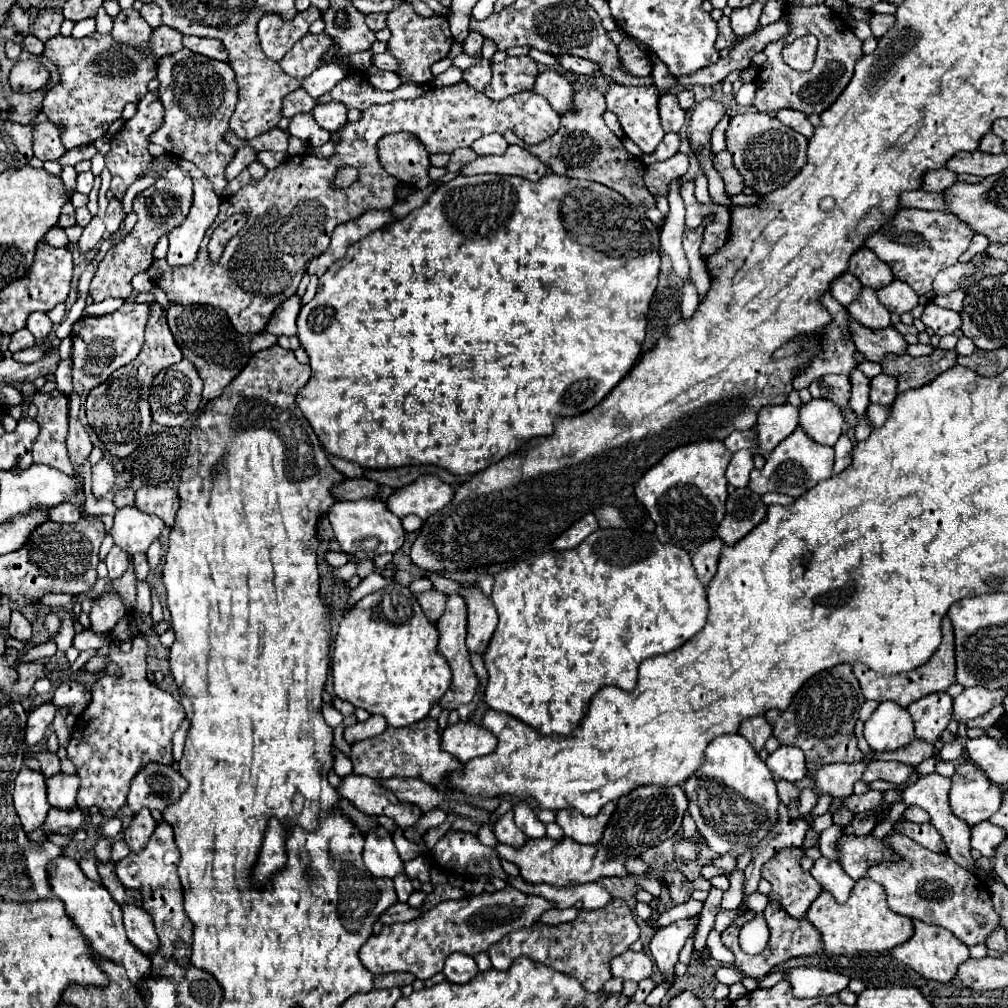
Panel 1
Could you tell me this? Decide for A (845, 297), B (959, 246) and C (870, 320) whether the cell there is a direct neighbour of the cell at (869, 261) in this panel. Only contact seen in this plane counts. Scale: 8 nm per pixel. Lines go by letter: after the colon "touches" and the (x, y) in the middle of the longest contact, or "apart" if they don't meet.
A: touches (856, 278)
B: touches (881, 260)
C: touches (869, 288)

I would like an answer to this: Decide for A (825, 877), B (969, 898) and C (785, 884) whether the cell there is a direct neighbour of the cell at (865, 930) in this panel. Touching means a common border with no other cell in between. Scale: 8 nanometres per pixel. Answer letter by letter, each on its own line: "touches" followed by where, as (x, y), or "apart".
A: touches (834, 896)
B: touches (887, 900)
C: touches (812, 903)

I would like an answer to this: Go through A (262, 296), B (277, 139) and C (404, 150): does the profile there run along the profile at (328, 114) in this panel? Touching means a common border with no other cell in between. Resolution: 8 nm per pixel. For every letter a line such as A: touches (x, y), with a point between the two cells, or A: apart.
A: touches (340, 128)
B: apart
C: apart

